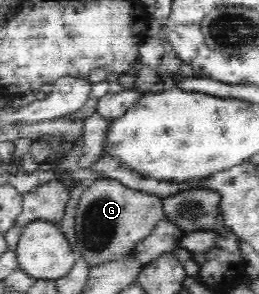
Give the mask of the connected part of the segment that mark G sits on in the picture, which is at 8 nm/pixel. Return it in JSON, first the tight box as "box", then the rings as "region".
{"box":[75,179,164,268],"region":[[[98,179],[88,183],[77,205],[75,213],[75,251],[83,258],[90,268],[102,262],[112,262],[113,259],[122,258],[136,250],[136,244],[142,242],[155,228],[159,220],[164,217],[163,202],[159,196],[146,192],[132,190],[124,183],[112,179]]]}

